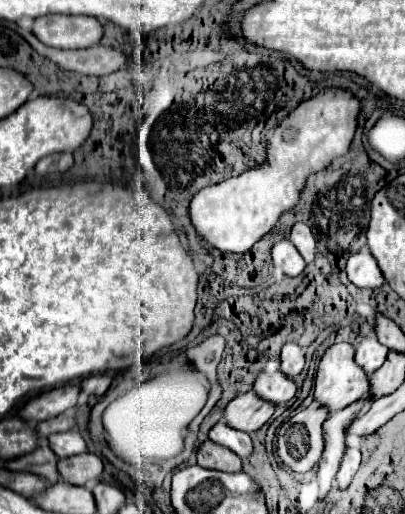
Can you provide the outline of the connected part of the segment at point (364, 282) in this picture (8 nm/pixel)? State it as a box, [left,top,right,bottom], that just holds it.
[346,247,384,289]

